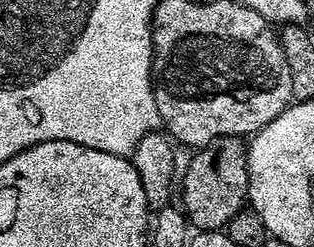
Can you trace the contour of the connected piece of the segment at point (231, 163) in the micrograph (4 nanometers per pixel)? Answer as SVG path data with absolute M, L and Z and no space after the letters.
M216 138L210 146L202 146L189 162L189 167L184 167L183 182L185 178L185 203L183 209L192 225L198 231L221 230L228 227L231 219L241 210L246 209L249 197L249 159L247 146L241 138Z

